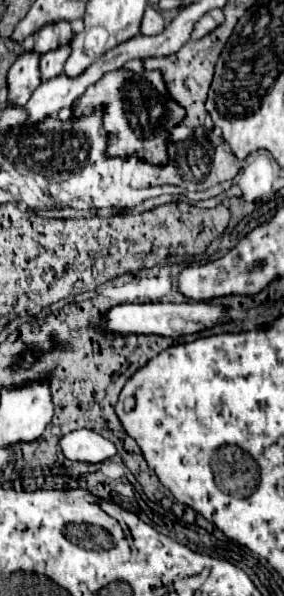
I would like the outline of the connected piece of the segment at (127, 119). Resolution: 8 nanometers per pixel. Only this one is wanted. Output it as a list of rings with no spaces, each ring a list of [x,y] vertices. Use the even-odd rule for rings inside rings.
[[[115,70],[105,74],[95,86],[91,86],[83,96],[79,96],[73,104],[73,116],[89,114],[95,106],[105,106],[105,130],[113,136],[109,140],[109,154],[113,156],[129,156],[137,154],[147,162],[163,164],[167,160],[167,136],[169,128],[177,126],[185,116],[185,110],[169,96],[161,72],[141,72],[133,74],[127,70]]]

